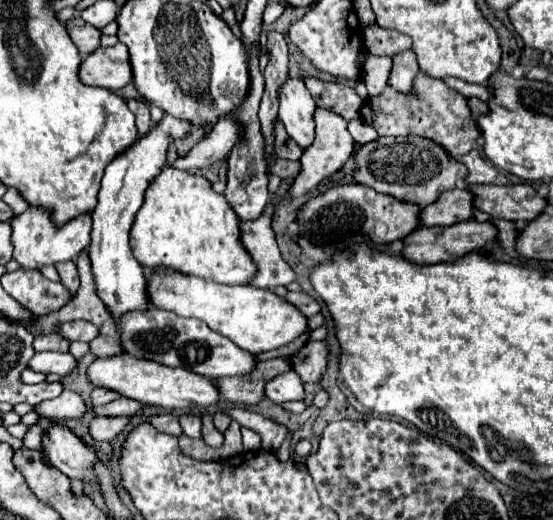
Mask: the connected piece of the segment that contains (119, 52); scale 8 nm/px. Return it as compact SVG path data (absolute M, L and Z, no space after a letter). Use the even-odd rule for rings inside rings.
M117 42L111 48L97 48L79 68L79 78L85 86L119 90L131 82L131 64L127 46Z

